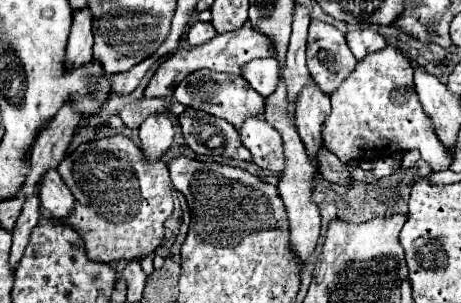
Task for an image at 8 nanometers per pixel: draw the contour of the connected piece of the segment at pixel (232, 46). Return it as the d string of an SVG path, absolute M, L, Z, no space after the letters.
M241 27L237 31L229 31L223 35L213 37L211 41L207 41L205 45L199 47L179 47L175 53L171 53L161 67L157 69L157 73L153 75L153 79L149 81L147 89L145 89L145 97L167 97L173 93L175 85L181 81L181 77L197 71L197 69L211 69L211 71L225 71L225 73L241 73L241 65L255 59L255 57L273 57L273 45L269 45L269 41L265 41L265 35L261 35L255 29L249 27Z

